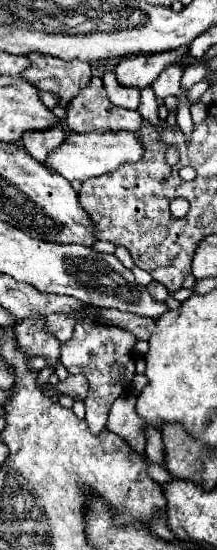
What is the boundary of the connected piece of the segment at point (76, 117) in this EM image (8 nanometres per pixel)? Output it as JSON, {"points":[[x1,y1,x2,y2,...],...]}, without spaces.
{"points":[[93,76,87,88,83,88,83,92,71,100,65,124,67,130,73,132,109,132,119,128,137,132,143,126,143,118,137,110,125,110,107,104,101,78]]}

